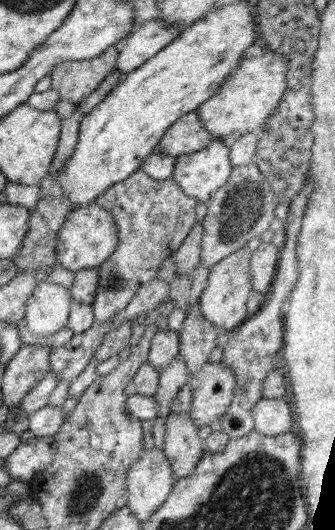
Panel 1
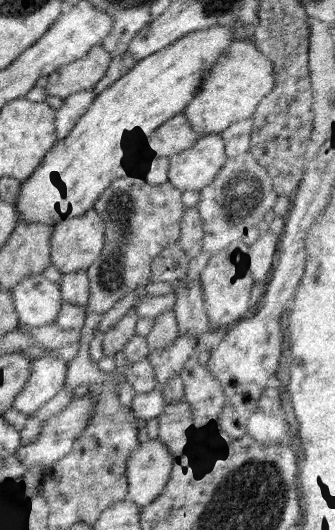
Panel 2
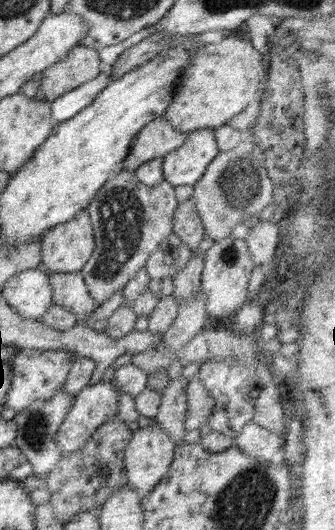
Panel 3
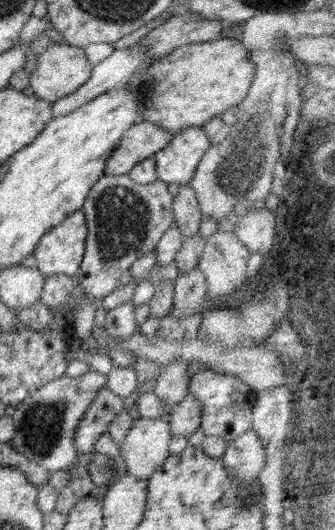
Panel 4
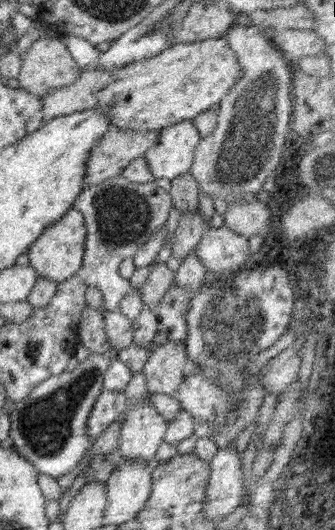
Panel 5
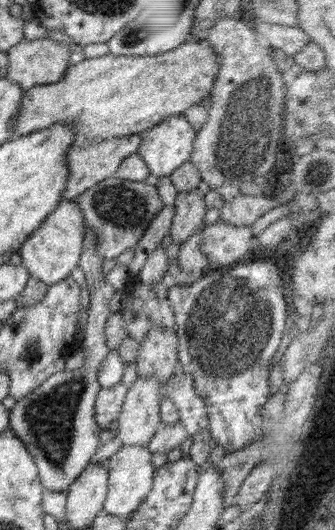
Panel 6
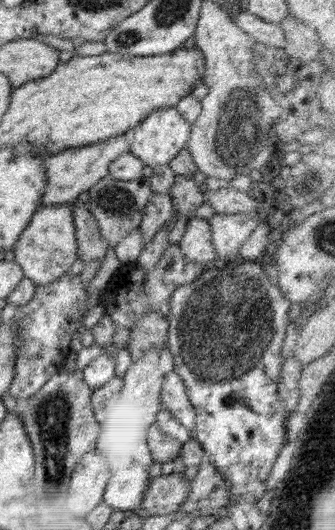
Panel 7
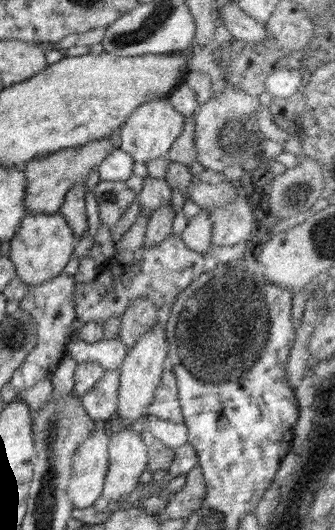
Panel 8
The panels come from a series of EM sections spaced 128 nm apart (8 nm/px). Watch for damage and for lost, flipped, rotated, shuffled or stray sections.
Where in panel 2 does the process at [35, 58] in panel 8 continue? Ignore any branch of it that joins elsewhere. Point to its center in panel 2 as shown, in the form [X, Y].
[91, 69]

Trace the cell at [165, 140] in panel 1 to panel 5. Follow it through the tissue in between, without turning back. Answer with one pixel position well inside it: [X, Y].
[110, 157]

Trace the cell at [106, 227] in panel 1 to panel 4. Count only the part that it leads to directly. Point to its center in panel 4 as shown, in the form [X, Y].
[60, 253]

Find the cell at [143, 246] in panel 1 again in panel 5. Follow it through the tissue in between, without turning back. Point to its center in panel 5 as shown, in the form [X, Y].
[119, 215]

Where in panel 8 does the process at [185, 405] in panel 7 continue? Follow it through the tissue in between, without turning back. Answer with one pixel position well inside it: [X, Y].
[166, 405]

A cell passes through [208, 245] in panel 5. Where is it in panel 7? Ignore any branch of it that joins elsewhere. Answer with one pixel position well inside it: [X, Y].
[228, 232]

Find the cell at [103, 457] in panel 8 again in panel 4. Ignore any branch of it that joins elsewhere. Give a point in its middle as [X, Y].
[84, 525]

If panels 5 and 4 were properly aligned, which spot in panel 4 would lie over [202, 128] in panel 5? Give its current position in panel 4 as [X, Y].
[202, 128]

